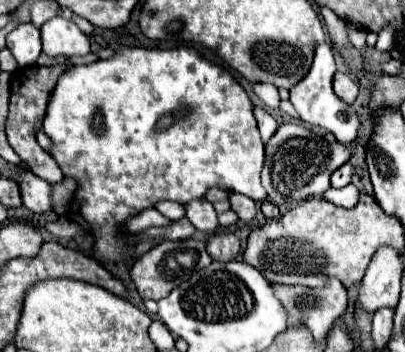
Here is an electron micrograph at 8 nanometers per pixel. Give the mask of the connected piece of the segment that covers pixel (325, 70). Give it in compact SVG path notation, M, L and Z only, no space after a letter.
M320 44L316 48L316 56L314 56L312 68L306 74L306 78L290 88L290 102L294 104L300 120L304 120L312 126L322 126L322 128L330 130L338 142L352 142L356 138L360 118L350 104L342 104L342 100L338 96L334 96L334 90L332 90L334 72L336 72L336 64L334 64L334 56L332 56L332 48L328 44Z

